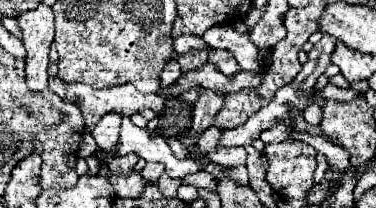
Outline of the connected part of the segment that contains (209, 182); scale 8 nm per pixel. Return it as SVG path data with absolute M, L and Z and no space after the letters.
M204 170L184 176L182 182L184 182L184 184L192 184L192 186L196 186L196 188L208 188L208 190L214 190L214 184L216 184L216 182L212 180L212 176L208 176L208 172L204 172Z

